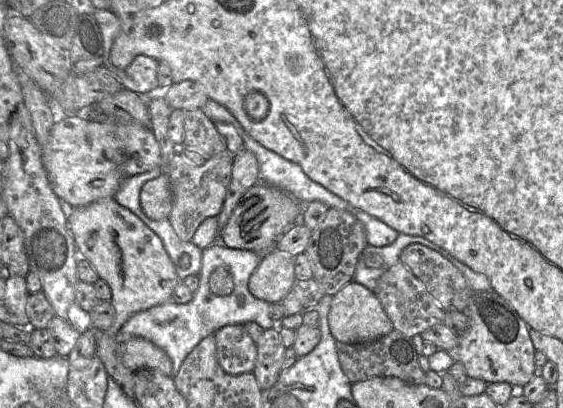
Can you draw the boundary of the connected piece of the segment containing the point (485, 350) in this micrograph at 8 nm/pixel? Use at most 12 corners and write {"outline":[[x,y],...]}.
{"outline":[[476,291],[454,360],[469,378],[521,390],[536,374],[530,327]]}

